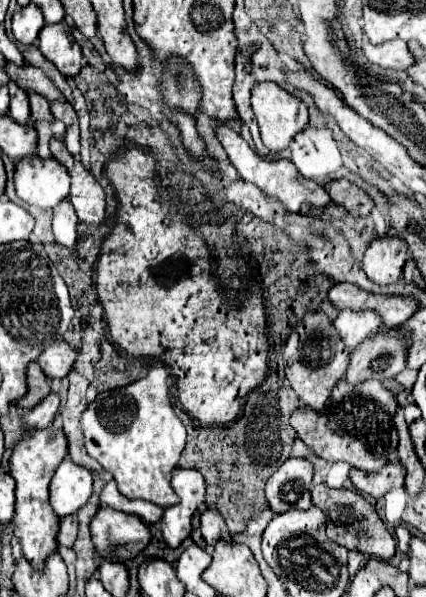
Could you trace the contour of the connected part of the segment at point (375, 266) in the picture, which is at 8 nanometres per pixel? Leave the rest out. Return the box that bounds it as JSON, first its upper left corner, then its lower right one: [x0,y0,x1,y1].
[363,237,407,285]

